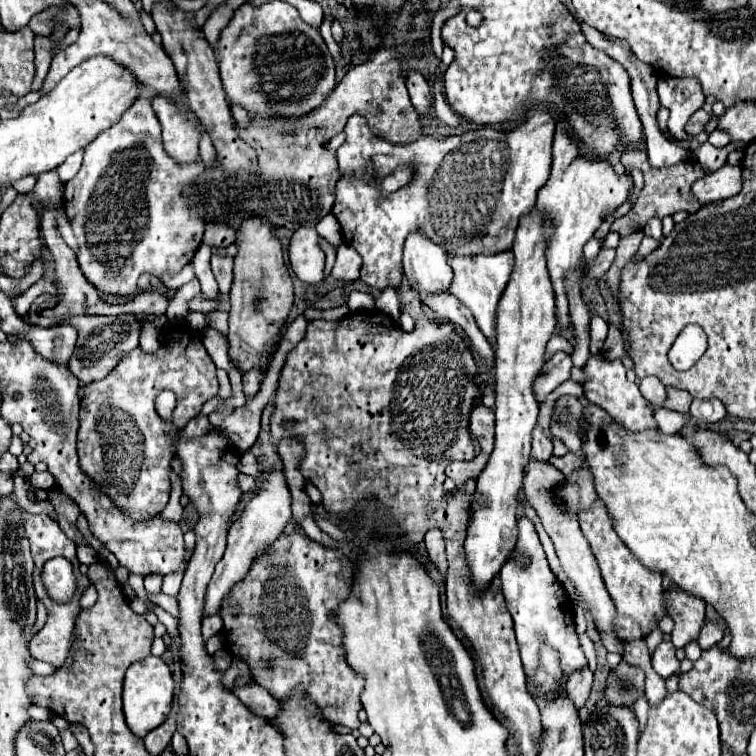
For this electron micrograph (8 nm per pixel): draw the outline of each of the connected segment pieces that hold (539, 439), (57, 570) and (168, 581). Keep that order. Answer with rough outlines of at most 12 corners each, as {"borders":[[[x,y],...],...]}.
{"borders":[[[540,425],[532,433],[534,459],[548,461],[552,441]],[[64,557],[46,561],[42,583],[54,603],[70,603],[76,577]],[[182,573],[164,579],[164,591],[166,595],[176,597],[180,591]]]}

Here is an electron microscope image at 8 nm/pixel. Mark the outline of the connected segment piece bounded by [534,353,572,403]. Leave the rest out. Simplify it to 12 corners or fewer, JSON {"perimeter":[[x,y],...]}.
{"perimeter":[[554,353],[534,383],[542,403],[570,377],[568,353]]}

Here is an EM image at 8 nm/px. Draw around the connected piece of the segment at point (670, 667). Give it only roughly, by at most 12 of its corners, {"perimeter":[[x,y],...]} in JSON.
{"perimeter":[[662,641],[652,653],[652,667],[664,679],[678,673],[676,647]]}

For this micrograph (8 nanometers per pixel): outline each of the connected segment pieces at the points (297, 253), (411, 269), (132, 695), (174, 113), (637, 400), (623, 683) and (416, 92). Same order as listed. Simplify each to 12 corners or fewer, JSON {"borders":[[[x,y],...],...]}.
{"borders":[[[314,227],[290,239],[290,267],[304,283],[324,279],[324,253]],[[406,239],[404,275],[416,295],[448,291],[442,247]],[[148,655],[124,679],[126,723],[146,737],[170,715],[170,669]],[[154,97],[166,153],[176,163],[198,161],[200,125],[170,101]],[[592,355],[584,397],[626,431],[654,429],[654,409],[620,359]],[[622,661],[610,671],[604,697],[632,707],[644,673]],[[416,69],[406,71],[406,87],[418,113],[428,113],[432,93]]]}

